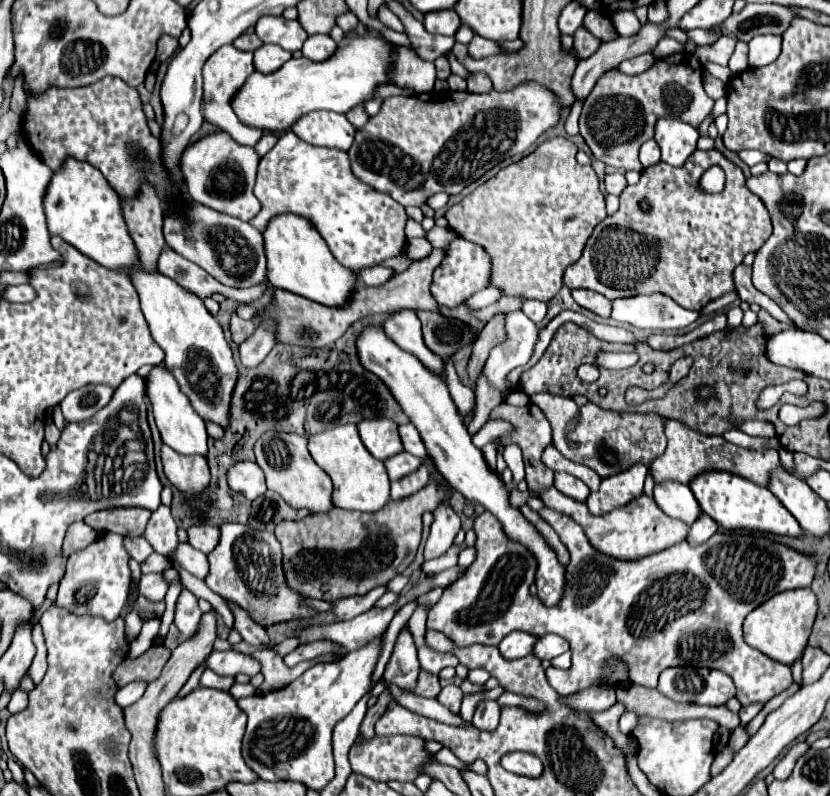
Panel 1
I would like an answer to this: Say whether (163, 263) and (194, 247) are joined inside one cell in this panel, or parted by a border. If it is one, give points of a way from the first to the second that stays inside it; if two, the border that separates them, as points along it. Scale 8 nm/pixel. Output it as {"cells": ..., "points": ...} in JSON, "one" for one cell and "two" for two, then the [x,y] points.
{"cells":"two","points":[[167,247],[170,247],[180,256],[191,260],[194,264],[208,272],[220,284],[226,286]]}

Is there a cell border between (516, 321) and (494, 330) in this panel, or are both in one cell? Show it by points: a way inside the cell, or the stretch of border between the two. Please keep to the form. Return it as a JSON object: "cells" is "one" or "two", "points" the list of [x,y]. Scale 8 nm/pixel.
{"cells":"two","points":[[483,371],[486,360],[490,355],[490,350],[505,338],[505,315]]}

